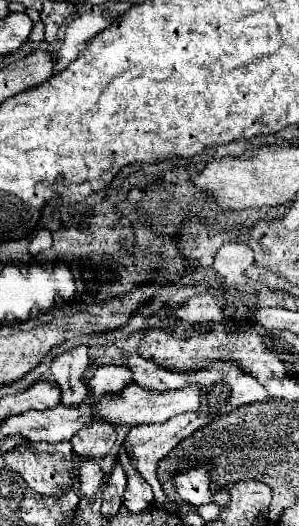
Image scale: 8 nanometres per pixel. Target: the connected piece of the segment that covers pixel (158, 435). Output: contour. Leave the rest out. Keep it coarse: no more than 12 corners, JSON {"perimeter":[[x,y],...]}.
{"perimeter":[[201,412],[141,424],[127,432],[131,466],[165,506],[155,468],[213,416]]}

